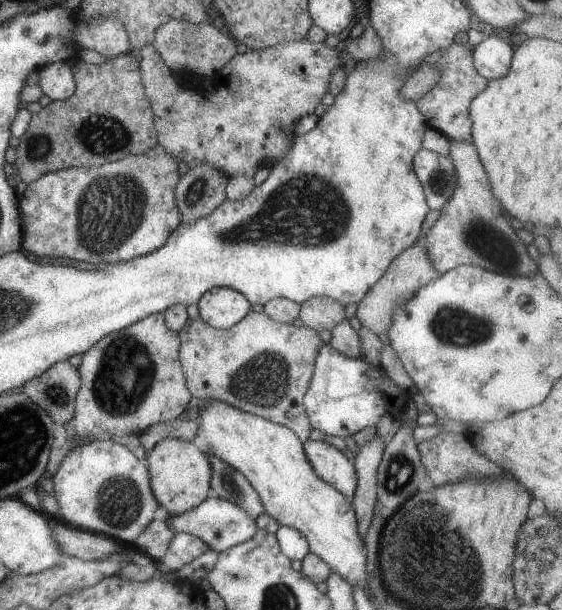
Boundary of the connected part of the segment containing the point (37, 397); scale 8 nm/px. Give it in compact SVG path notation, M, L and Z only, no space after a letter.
M69 360L54 363L41 375L32 377L23 385L25 395L42 407L56 423L57 428L71 421L76 408L76 395L81 387L78 368Z

